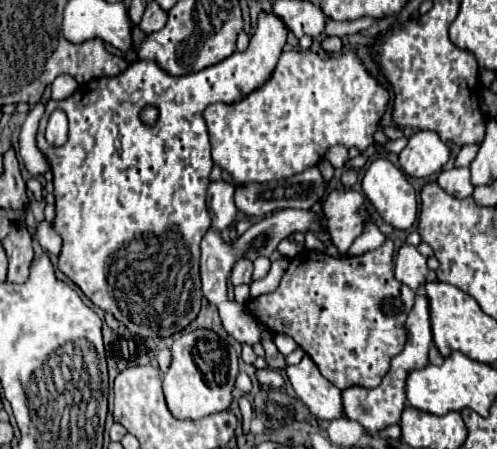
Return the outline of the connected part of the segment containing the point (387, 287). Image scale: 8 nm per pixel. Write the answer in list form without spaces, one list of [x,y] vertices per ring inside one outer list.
[[[386,239],[378,249],[358,257],[330,257],[322,251],[302,251],[288,265],[278,289],[252,297],[246,307],[272,335],[290,335],[316,363],[320,373],[338,389],[346,389],[350,385],[378,387],[390,369],[392,357],[404,349],[404,321],[416,299],[416,291],[394,277],[392,255],[394,243],[390,239]]]

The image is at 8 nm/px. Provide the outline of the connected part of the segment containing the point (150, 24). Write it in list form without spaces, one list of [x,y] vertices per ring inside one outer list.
[[[150,1],[140,21],[140,29],[144,29],[146,33],[154,33],[160,31],[166,25],[166,21],[168,21],[168,13],[156,1]]]

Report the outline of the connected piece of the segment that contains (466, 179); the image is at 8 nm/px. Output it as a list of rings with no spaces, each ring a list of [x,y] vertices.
[[[452,167],[452,169],[444,169],[440,175],[438,175],[438,183],[440,187],[454,195],[456,199],[464,199],[468,195],[472,195],[474,191],[474,185],[470,181],[470,175],[468,175],[470,169],[466,167]]]

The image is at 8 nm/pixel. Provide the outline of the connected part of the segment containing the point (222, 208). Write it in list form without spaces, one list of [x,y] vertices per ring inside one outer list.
[[[212,181],[208,187],[208,199],[212,209],[212,229],[222,231],[230,227],[236,219],[236,205],[234,205],[234,185],[226,181]]]

